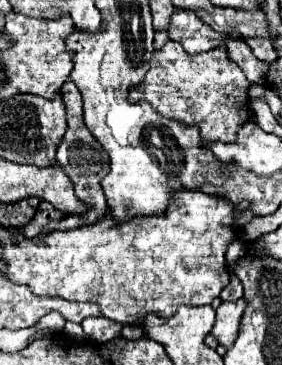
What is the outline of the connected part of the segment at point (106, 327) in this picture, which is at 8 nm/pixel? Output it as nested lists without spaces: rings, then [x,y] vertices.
[[[88,317],[82,321],[82,329],[84,329],[84,337],[86,341],[94,341],[98,345],[114,339],[120,335],[120,325],[106,319],[106,317]]]

